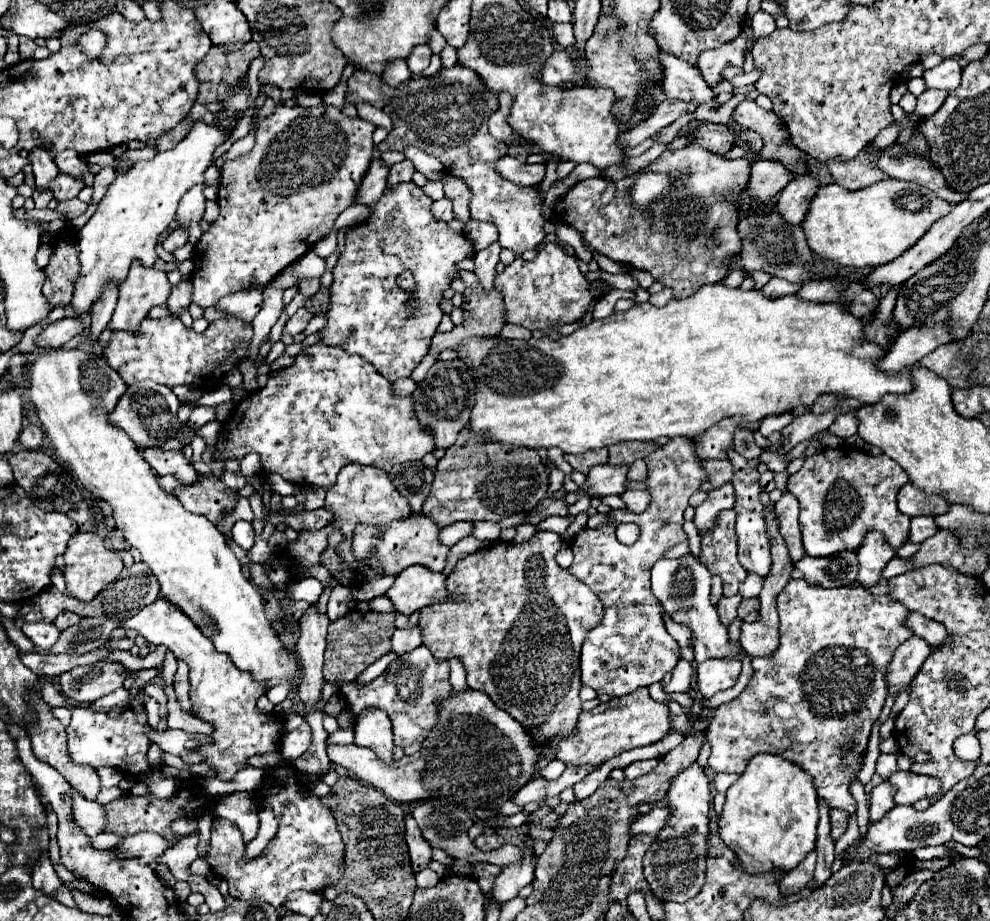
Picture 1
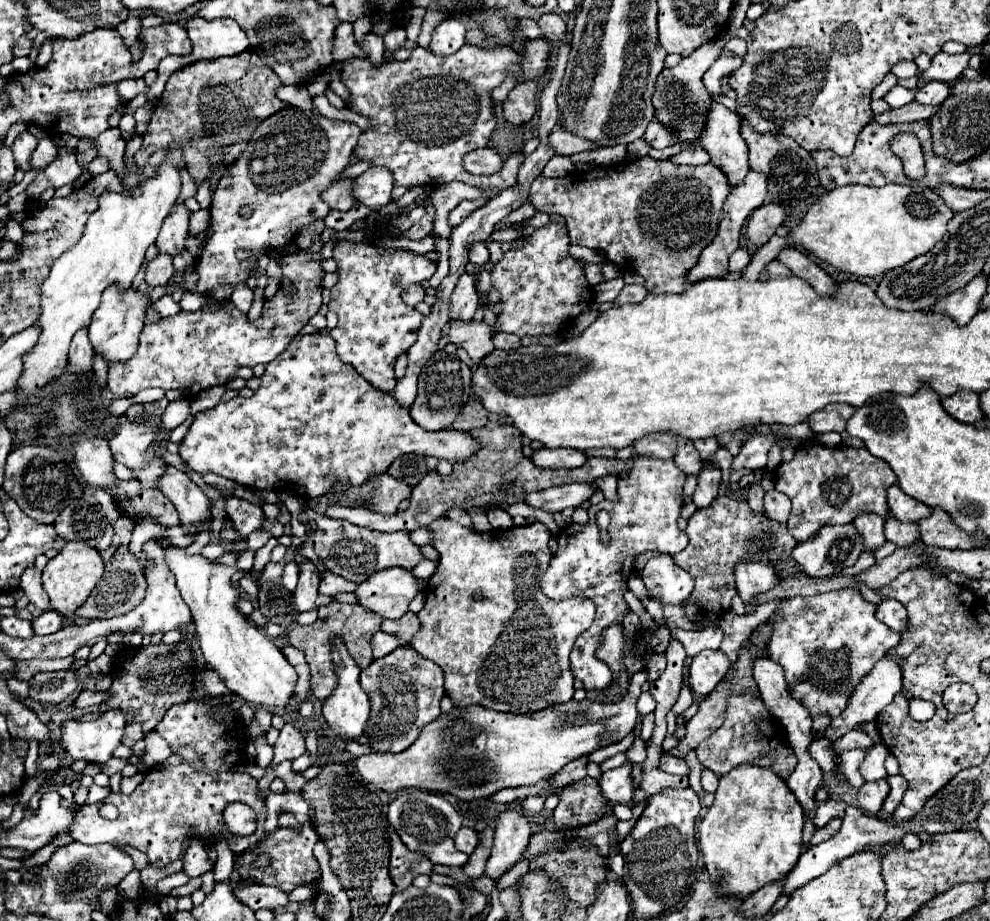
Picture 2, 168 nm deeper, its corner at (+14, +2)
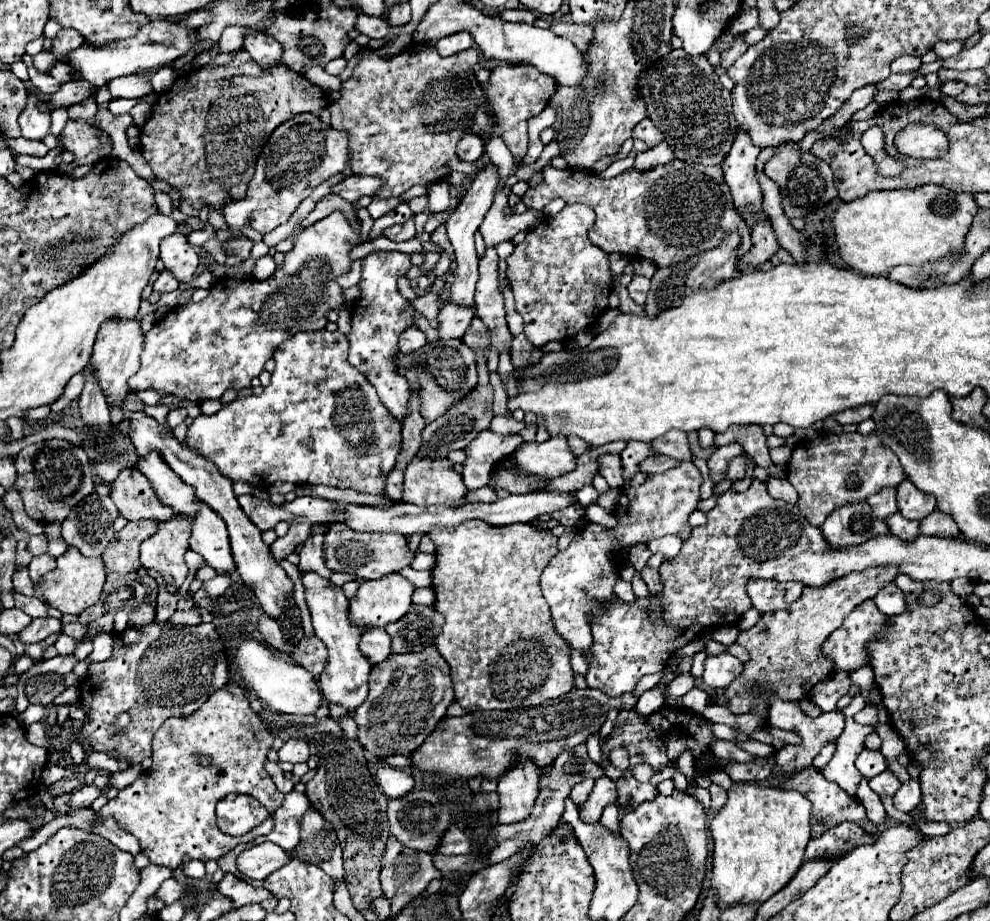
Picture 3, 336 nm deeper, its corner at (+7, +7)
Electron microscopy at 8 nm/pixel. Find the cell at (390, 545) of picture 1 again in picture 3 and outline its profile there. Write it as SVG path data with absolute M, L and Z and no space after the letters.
M335 523L329 527L325 535L325 565L331 571L345 571L353 573L363 581L369 579L379 579L387 573L397 573L403 567L409 567L415 559L417 551L411 551L407 545L407 537L399 533L359 533L347 527L345 523Z

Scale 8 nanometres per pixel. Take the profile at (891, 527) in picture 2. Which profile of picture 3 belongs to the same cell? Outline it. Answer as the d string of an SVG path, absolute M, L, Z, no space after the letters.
M895 513L887 519L887 527L891 535L903 539L903 541L915 541L919 537L919 521L905 519L901 513Z

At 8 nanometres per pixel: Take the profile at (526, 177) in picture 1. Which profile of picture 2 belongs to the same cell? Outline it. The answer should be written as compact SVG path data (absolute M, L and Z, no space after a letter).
M480 148L464 156L464 166L470 174L496 174L502 168L502 160L496 150Z

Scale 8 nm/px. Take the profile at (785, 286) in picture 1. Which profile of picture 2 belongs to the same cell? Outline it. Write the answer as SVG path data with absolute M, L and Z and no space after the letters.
M772 260L772 262L764 268L764 272L760 274L760 278L768 280L768 278L772 278L772 276L788 276L788 274L790 274L790 270L788 270L784 264L780 264L778 260Z

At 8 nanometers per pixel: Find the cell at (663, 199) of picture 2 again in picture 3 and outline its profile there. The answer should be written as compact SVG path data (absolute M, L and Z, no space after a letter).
M675 159L647 171L631 167L613 179L603 179L593 171L559 171L547 165L543 167L543 183L527 189L523 203L529 209L543 209L557 197L569 205L589 205L595 211L597 219L589 229L593 245L601 247L605 253L647 259L657 269L713 249L727 233L739 231L745 241L749 237L749 227L733 205L721 167L705 167Z

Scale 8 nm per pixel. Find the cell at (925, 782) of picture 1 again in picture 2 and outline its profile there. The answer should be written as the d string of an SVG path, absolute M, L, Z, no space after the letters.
M900 774L898 776L888 776L886 780L890 784L890 794L888 794L888 798L886 798L886 802L884 802L882 808L884 808L884 812L892 814L896 810L896 806L900 806L902 796L904 796L904 792L908 788L908 782Z

